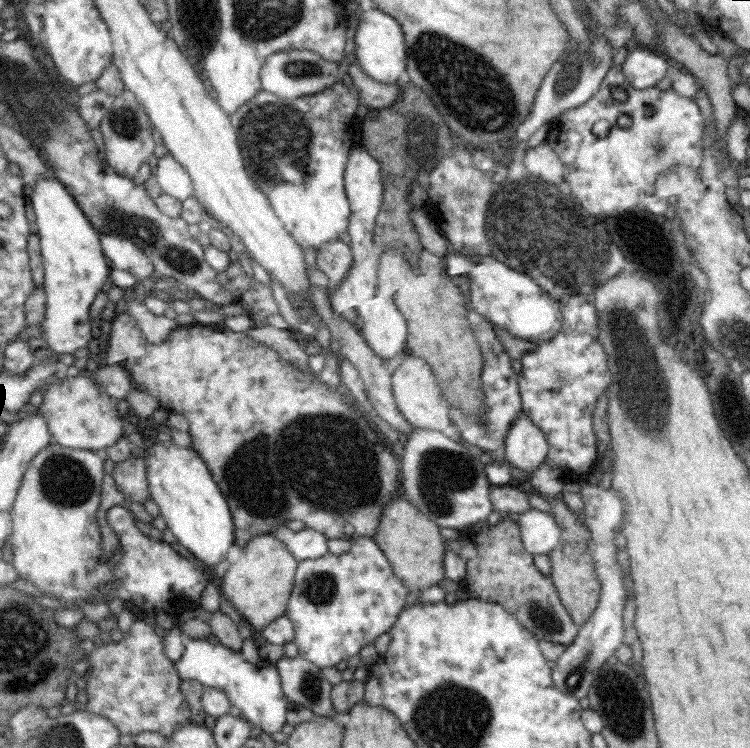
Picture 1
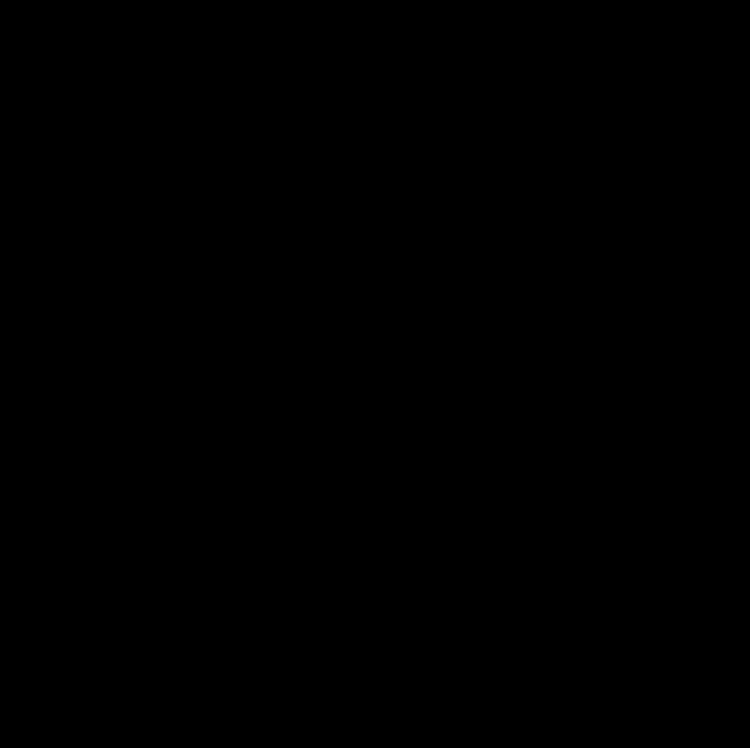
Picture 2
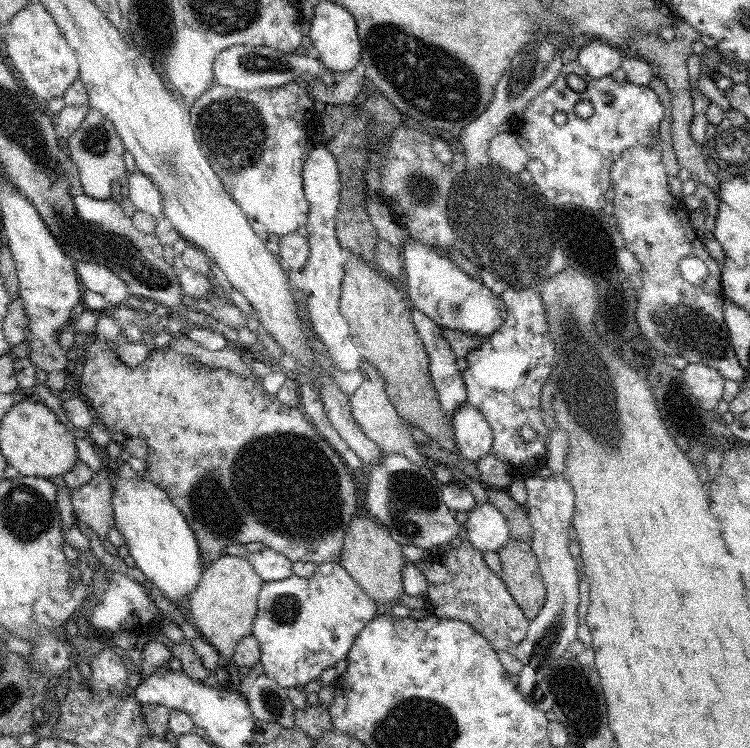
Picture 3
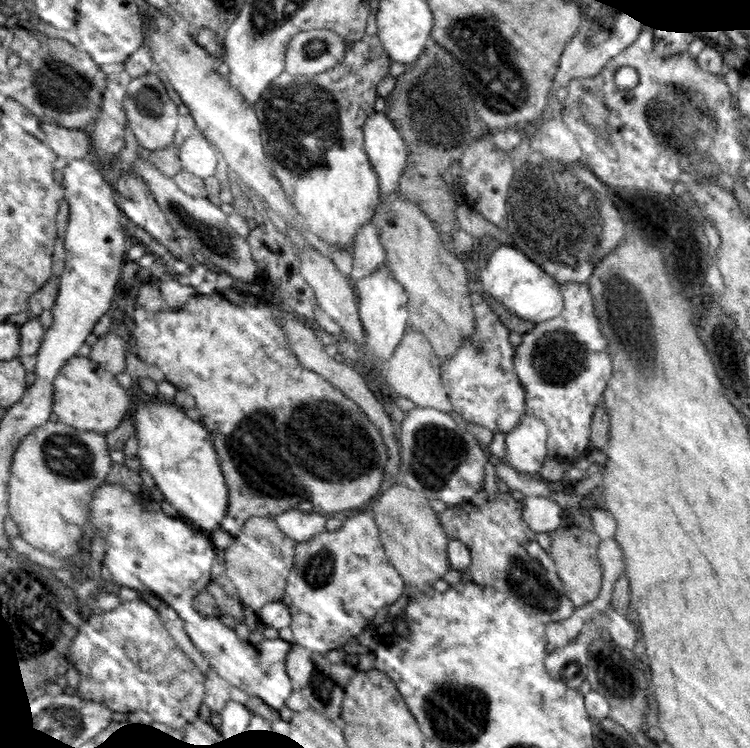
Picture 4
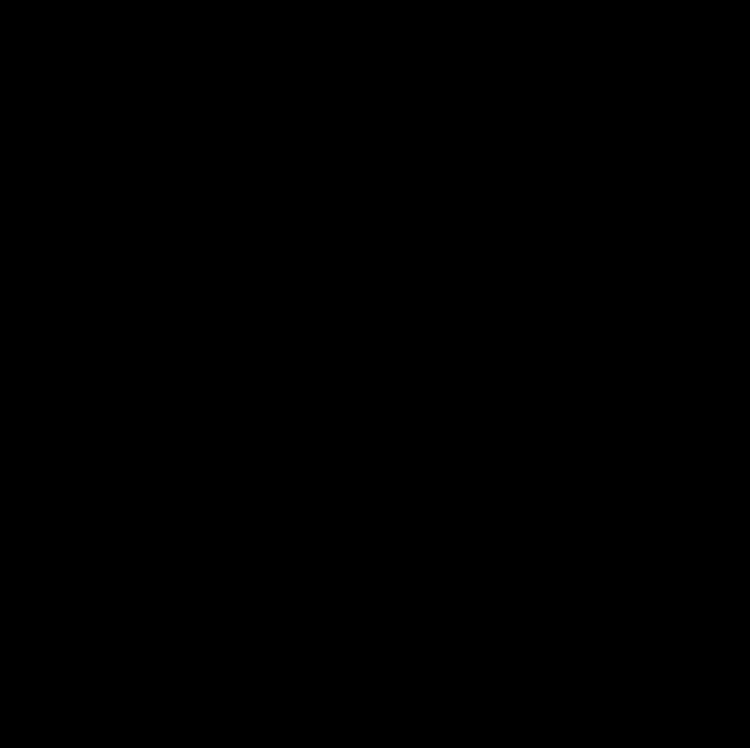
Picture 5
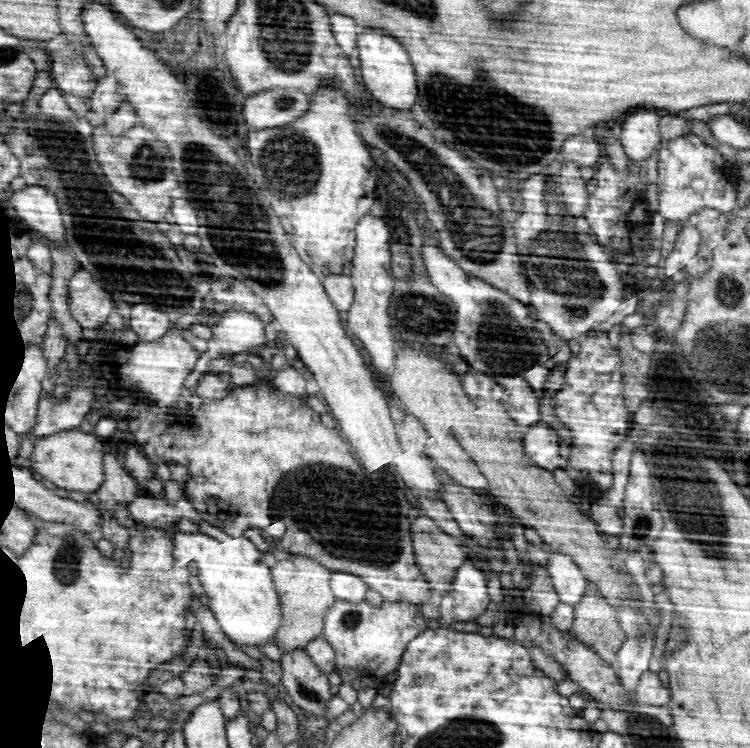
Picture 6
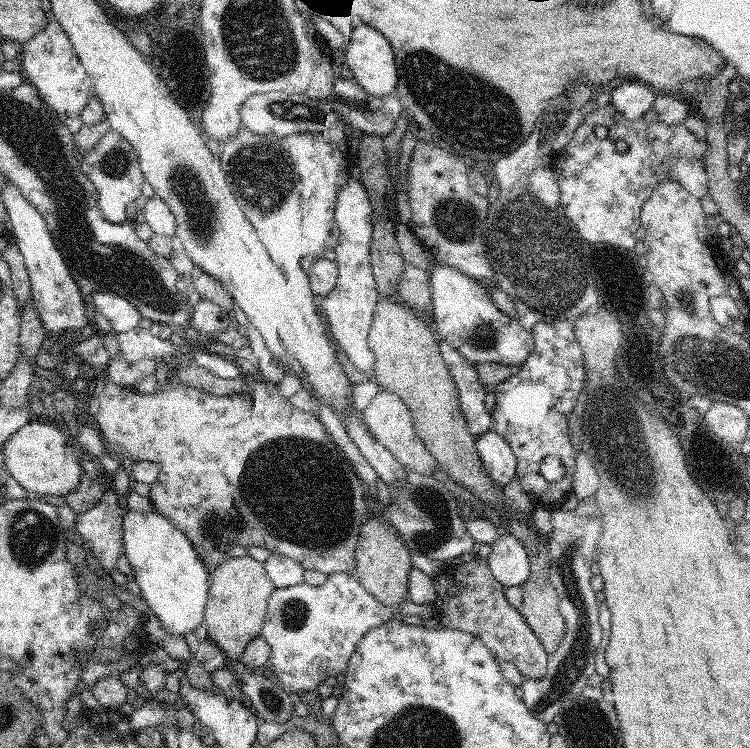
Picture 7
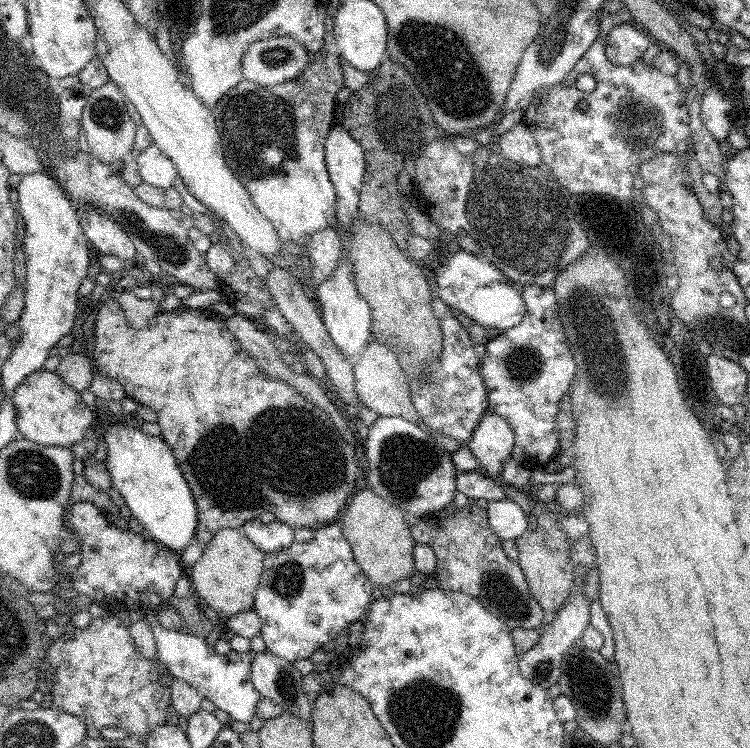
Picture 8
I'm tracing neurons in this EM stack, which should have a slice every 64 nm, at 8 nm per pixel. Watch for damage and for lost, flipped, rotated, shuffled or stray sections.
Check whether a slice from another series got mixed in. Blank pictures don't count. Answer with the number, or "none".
none

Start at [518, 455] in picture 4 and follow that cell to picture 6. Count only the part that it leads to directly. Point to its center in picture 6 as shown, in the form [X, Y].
[540, 443]

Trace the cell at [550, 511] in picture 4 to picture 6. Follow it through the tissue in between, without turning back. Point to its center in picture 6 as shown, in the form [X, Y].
[568, 582]

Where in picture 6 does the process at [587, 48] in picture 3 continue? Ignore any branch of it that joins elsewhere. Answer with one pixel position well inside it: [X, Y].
[640, 136]

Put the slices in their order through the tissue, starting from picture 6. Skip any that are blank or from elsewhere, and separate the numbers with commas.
6, 7, 3, 1, 8, 4

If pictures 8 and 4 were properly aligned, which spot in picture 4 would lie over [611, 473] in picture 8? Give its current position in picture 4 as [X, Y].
[646, 469]

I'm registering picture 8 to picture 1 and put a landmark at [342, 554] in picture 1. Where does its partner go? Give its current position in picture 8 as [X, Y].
[310, 544]

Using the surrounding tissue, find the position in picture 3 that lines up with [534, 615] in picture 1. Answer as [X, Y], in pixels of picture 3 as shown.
[497, 632]

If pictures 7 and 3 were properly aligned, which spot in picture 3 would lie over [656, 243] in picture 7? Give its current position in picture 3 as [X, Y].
[624, 205]

